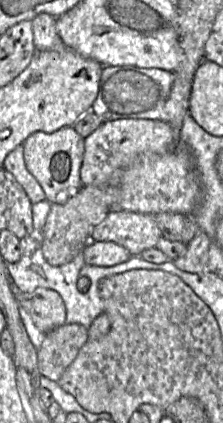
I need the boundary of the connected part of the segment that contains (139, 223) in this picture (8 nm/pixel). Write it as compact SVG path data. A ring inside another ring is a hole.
M112 209L102 222L95 226L93 241L110 241L127 249L133 256L141 256L146 249L156 247L162 233L153 215L123 209Z

